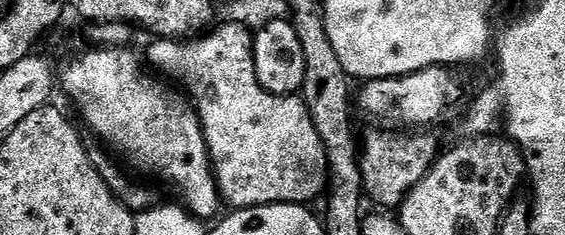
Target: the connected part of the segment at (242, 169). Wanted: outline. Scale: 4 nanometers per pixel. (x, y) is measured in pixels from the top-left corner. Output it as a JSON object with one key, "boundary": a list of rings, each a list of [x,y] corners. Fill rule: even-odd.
{"boundary":[[[229,22],[218,30],[212,30],[188,40],[153,40],[149,46],[148,65],[153,65],[152,69],[158,75],[166,74],[161,76],[166,79],[174,78],[169,80],[176,83],[191,99],[197,119],[201,121],[201,130],[205,133],[205,146],[209,150],[213,177],[217,180],[217,189],[222,199],[226,203],[230,202],[230,207],[244,208],[275,206],[278,202],[309,204],[312,203],[312,198],[317,198],[320,194],[322,197],[327,190],[329,162],[325,158],[323,144],[315,132],[315,124],[311,124],[311,116],[304,101],[297,96],[269,94],[261,87],[255,72],[255,34],[252,29],[249,31],[237,22]]]}

